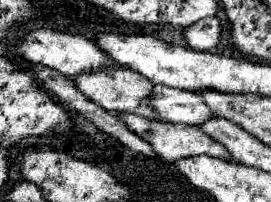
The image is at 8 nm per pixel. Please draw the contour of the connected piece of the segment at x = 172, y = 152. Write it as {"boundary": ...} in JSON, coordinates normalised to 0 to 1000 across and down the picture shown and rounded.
{"boundary":[[[439,569],[469,629],[506,658],[520,688],[535,688],[542,708],[565,718],[572,757],[601,787],[601,797],[653,797],[653,787],[683,787],[683,777],[720,777],[720,767],[779,767],[801,787],[830,787],[830,797],[860,797],[852,767],[838,767],[838,738],[815,728],[815,708],[793,708],[793,688],[779,688],[771,668],[749,668],[749,649],[734,649],[734,629],[720,619],[646,619],[646,609],[594,609],[594,599],[557,599],[557,589],[528,589],[513,569]]]}

